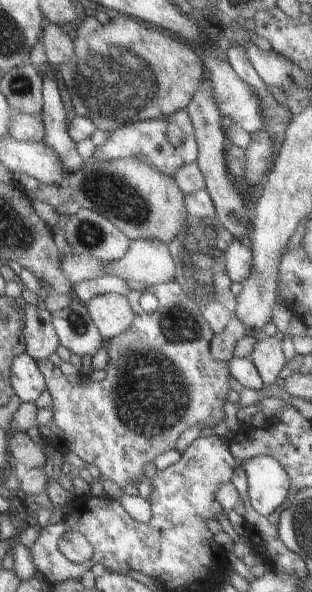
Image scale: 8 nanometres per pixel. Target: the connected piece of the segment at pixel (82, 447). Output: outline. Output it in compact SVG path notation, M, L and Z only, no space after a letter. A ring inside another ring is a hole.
M175 280L147 285L142 290L130 290L125 295L132 310L132 324L120 334L103 342L108 353L106 376L94 382L86 374L79 375L79 381L70 383L61 374L54 357L35 362L42 376L45 389L52 397L52 418L44 428L35 426L38 436L47 435L66 446L79 461L93 464L102 480L110 480L120 486L135 485L142 476L147 462L154 462L162 452L175 449L180 434L195 424L214 427L225 418L223 404L229 392L228 368L226 362L218 362L210 356L209 343L212 339L210 328L198 312L196 302L188 300L184 290ZM150 293L158 302L152 312L144 312L139 306L139 298Z

